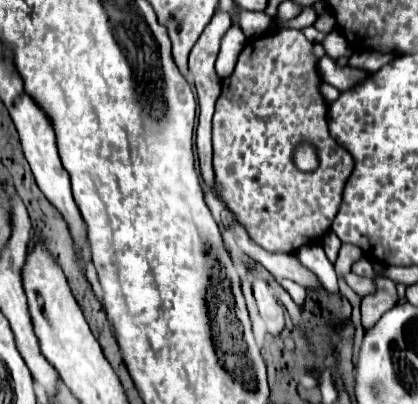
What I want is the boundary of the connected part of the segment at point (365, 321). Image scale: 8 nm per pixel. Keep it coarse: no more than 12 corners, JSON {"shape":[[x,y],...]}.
{"shape":[[374,278],[378,292],[362,300],[362,326],[370,330],[396,304],[396,284]]}

